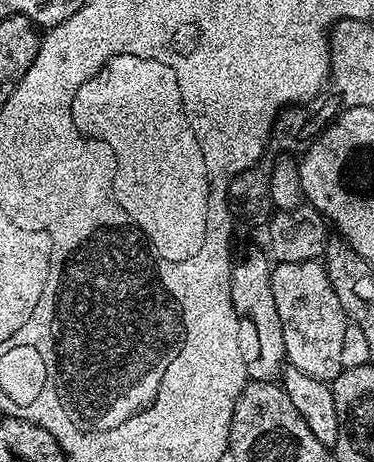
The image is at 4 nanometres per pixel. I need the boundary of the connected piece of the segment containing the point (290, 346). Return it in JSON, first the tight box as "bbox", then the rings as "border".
{"bbox":[271,260,349,380],"border":[[[319,260],[275,264],[271,269],[271,285],[285,338],[286,363],[318,380],[336,380],[345,367],[343,347],[347,344],[349,321],[341,310],[341,302],[337,302],[337,294],[333,294],[326,268]]]}

